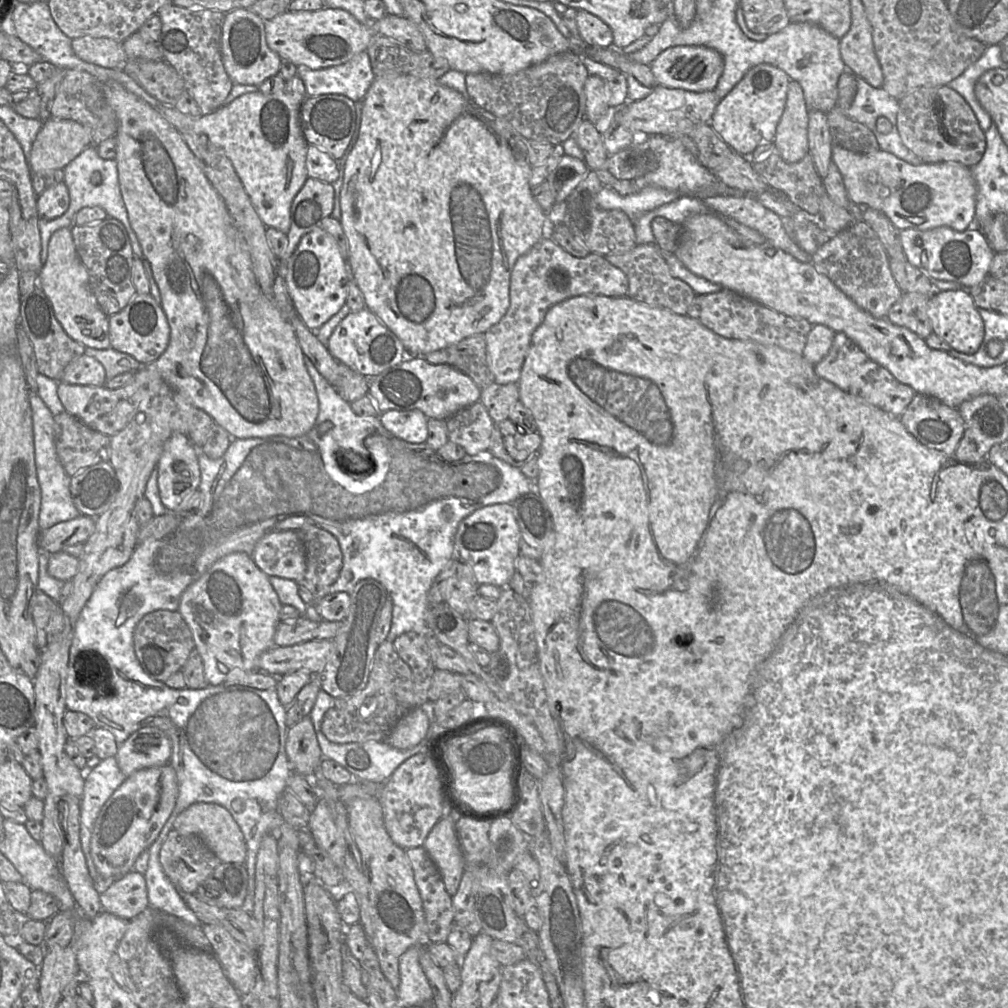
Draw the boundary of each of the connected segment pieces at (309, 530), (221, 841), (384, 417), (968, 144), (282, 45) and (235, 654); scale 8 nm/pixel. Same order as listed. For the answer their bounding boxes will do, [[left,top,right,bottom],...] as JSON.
[[297,524,343,606],[173,802,247,863],[379,410,429,444],[896,86,985,168],[265,7,375,70],[178,552,281,685]]

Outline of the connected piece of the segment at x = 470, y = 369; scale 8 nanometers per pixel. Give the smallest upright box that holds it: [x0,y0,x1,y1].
[425,335,494,390]

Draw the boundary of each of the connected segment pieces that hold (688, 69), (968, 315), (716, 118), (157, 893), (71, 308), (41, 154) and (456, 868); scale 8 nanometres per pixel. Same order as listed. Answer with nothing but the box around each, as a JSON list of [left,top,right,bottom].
[[649,46,724,92],[927,289,984,354],[709,64,789,157],[144,836,199,922],[38,227,110,348],[28,119,92,176],[422,817,465,896]]

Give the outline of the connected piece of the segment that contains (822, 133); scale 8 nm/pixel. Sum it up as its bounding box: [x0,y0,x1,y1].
[808,111,832,180]

